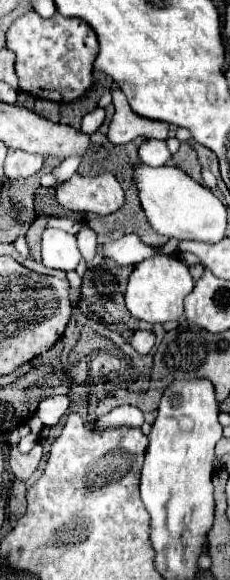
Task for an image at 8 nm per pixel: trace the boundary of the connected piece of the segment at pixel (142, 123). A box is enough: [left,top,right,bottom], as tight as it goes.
[109,90,169,144]

